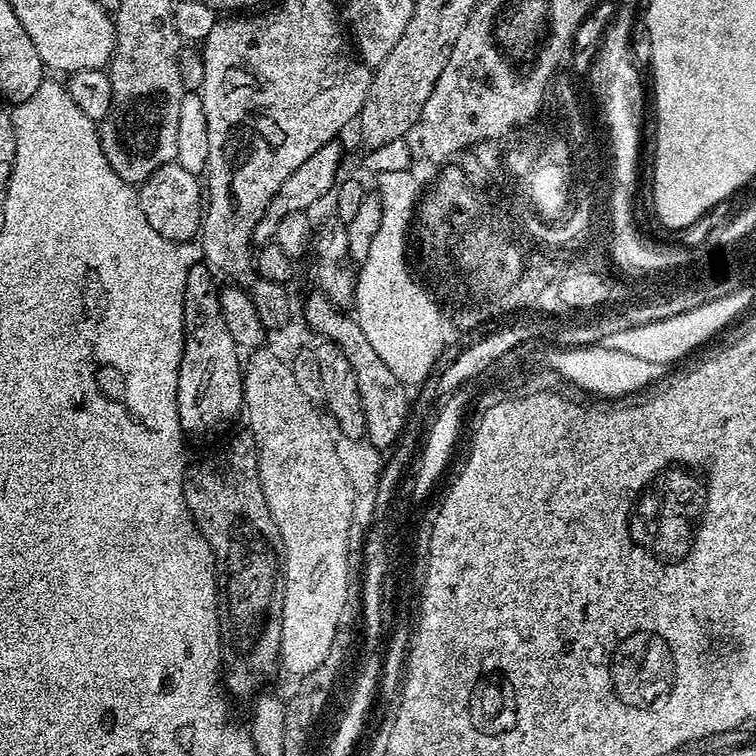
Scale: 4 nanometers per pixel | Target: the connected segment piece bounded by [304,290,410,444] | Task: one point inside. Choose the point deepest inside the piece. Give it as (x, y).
(386, 410)

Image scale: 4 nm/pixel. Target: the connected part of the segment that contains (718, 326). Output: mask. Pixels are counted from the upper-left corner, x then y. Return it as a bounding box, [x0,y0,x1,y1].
[598,292,752,366]

